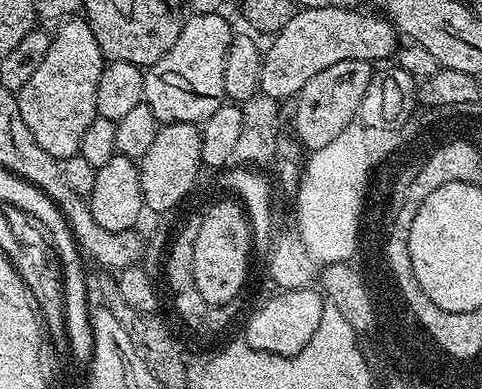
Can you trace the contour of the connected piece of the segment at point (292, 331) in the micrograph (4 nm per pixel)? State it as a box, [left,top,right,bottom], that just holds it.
[244,289,326,358]

